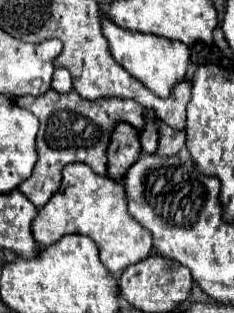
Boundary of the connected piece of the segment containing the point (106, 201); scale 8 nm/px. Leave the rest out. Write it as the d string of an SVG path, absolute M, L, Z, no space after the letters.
M70 163L62 171L58 193L38 211L32 233L38 245L48 247L68 233L80 233L96 241L104 267L120 275L126 267L142 261L152 253L152 235L126 211L126 191L120 181L94 173L84 163Z

